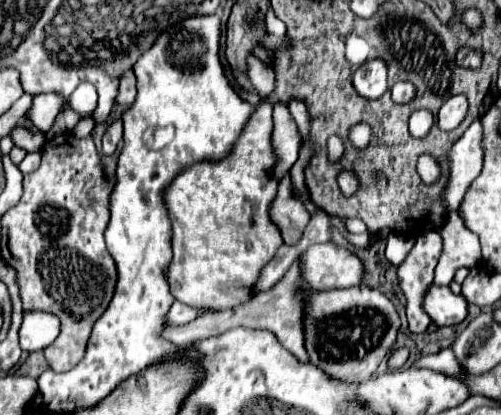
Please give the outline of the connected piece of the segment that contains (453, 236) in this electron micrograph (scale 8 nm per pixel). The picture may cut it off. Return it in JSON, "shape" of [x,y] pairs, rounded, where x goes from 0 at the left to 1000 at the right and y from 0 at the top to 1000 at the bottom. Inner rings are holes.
{"shape":[[[914,506],[894,520],[894,535],[874,559],[886,573],[886,617],[878,617],[870,641],[866,684],[894,689],[914,646],[950,646],[958,636],[958,588],[950,564],[930,549]]]}

